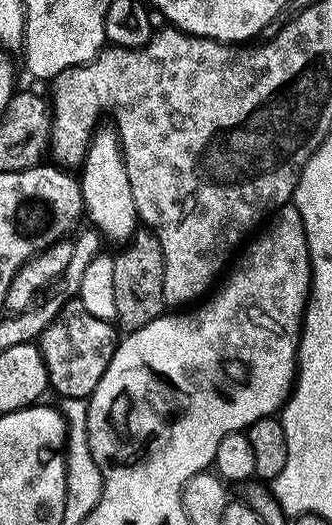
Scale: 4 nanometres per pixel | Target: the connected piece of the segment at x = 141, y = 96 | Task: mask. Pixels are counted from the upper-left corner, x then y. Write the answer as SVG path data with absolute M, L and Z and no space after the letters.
M174 28L166 29L144 50L126 50L123 46L112 45L88 66L78 66L76 70L54 79L52 86L55 87L49 93L49 102L53 107L49 156L60 169L69 172L80 169L87 161L87 150L100 125L99 113L115 110L113 126L123 149L123 161L127 163L127 175L133 188L139 221L164 248L163 259L168 264L170 277L176 280L195 276L195 169L201 161L201 143L195 130L208 112L225 109L223 102L207 102L211 98L206 82L207 69L224 70L229 85L249 88L255 82L253 75L257 63L250 57L235 58L230 45L208 38L195 38Z

